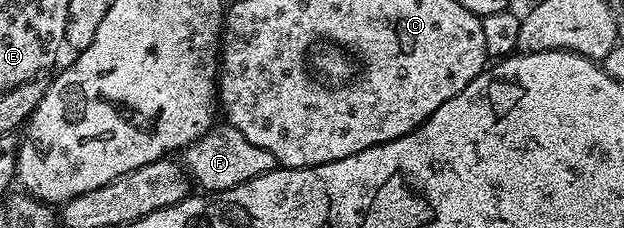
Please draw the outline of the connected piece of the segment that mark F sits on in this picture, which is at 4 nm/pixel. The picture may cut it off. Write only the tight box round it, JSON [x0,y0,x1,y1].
[183,123,278,193]

